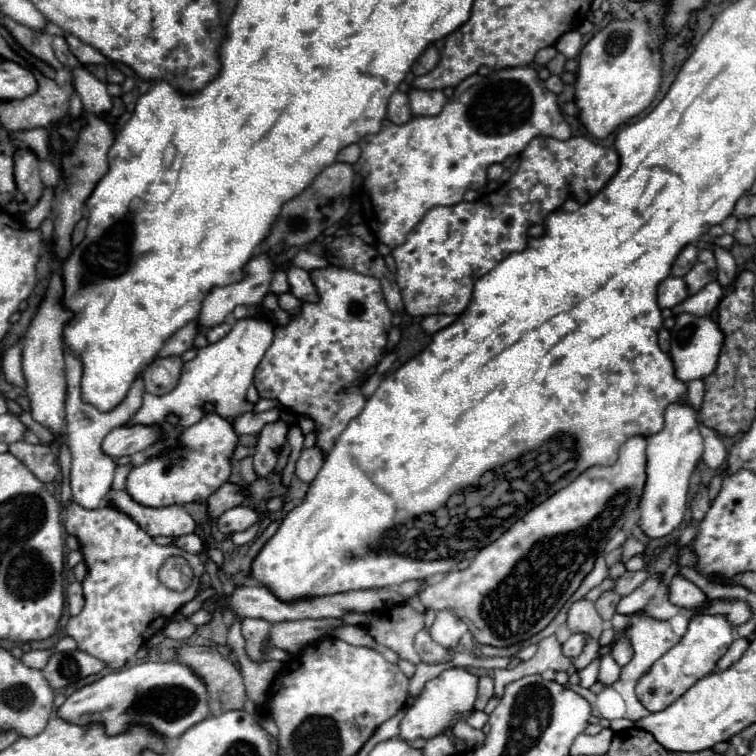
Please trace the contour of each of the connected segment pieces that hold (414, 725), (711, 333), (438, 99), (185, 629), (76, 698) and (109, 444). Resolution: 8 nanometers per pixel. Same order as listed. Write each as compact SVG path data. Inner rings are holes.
M464 668L444 670L438 678L426 684L420 698L416 698L414 704L408 708L406 716L400 722L400 738L410 742L416 738L432 738L432 736L442 734L454 722L468 718L468 714L474 712L476 694L478 694L478 676L466 672Z
M680 314L676 318L670 340L670 358L678 380L690 382L690 380L706 378L714 370L714 364L718 362L720 348L722 348L722 330L712 318L698 318L692 314Z
M412 88L408 96L410 96L410 108L414 116L436 116L446 104L446 96L442 90Z
M184 620L184 622L166 624L166 628L162 632L164 632L164 636L174 638L174 640L186 640L186 638L190 638L194 634L194 630L196 630L196 626L192 622L188 622L188 620Z
M138 662L110 672L96 682L78 688L56 712L68 724L102 724L108 736L126 732L132 726L146 726L158 738L174 740L208 716L206 686L190 668L178 662Z
M120 426L114 428L102 442L102 452L110 458L122 458L132 456L134 452L146 450L150 444L154 444L158 438L158 428L146 428L146 426Z

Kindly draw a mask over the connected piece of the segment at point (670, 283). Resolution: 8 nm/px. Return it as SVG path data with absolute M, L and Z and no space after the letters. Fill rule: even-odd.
M669 276L658 286L658 305L671 309L688 298L688 290L682 278Z

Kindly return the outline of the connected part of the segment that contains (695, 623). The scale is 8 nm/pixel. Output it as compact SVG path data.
M696 614L690 620L690 626L682 640L666 652L652 668L638 680L636 692L642 704L650 712L660 712L676 702L690 686L694 686L704 674L712 674L716 668L716 660L726 654L730 644L738 638L737 630L728 622L726 616L712 616L712 614Z

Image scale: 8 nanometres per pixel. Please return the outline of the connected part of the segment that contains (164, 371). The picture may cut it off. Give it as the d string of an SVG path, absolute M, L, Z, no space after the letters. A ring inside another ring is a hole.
M166 356L154 360L142 374L144 388L150 394L166 394L174 390L174 384L178 384L178 376L182 372L182 358L180 356Z

